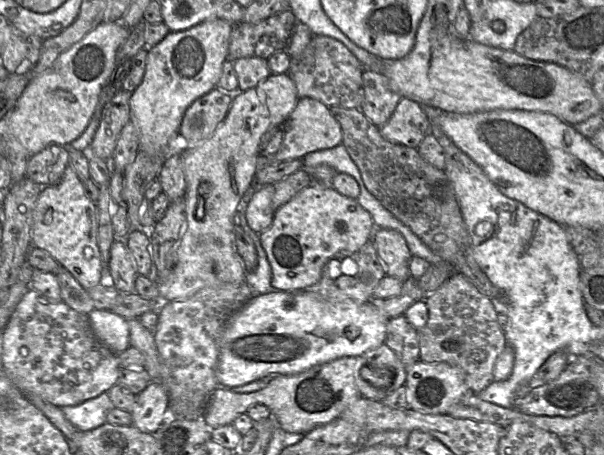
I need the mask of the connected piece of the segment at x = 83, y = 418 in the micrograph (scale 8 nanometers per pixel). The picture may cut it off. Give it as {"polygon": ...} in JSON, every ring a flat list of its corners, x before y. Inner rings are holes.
{"polygon":[[108,391,75,406,61,407,65,418,81,431,93,430,106,422,106,416,114,405]]}

